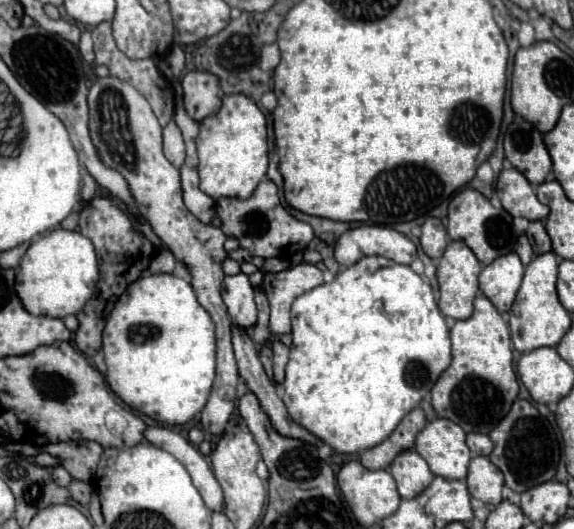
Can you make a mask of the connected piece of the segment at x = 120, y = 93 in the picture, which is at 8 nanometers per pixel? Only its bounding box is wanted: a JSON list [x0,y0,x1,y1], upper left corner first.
[88,77,238,435]

